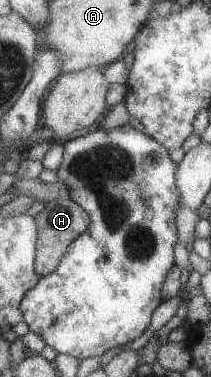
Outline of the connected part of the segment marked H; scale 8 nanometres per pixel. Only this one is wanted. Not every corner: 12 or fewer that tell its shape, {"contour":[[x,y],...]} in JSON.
{"contour":[[70,197],[46,202],[36,272],[52,274],[72,242],[91,227]]}

